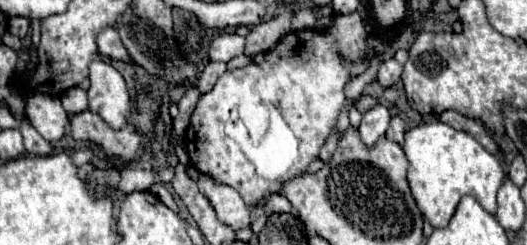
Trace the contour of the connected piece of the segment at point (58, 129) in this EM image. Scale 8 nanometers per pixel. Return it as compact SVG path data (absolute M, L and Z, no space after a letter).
M32 95L26 99L26 119L46 141L60 141L70 125L62 101L52 95Z

